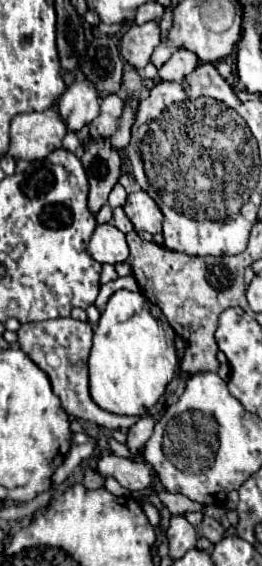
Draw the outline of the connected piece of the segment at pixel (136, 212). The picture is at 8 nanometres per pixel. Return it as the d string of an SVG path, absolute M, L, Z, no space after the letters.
M138 190L128 194L128 200L124 204L126 216L132 220L134 230L146 230L150 234L162 232L162 212L156 206L156 202L148 196L146 190Z

